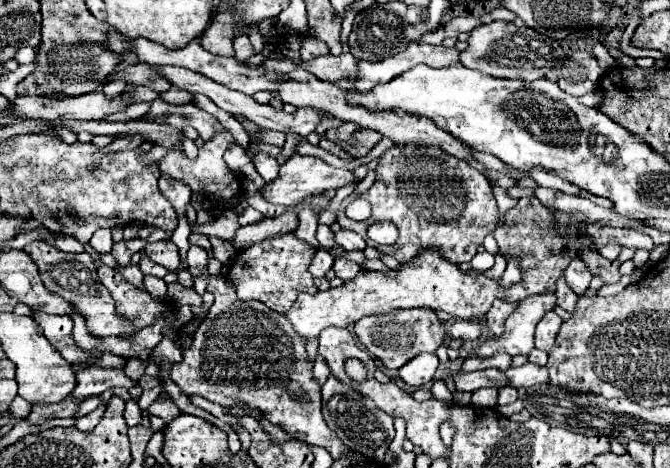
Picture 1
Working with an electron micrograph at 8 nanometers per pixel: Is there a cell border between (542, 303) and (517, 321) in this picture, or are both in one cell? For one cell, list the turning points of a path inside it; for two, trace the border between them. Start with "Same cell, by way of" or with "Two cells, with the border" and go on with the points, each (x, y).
Same cell, by way of (529, 315)

